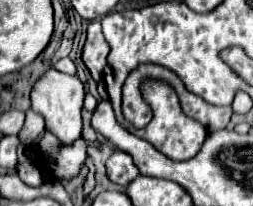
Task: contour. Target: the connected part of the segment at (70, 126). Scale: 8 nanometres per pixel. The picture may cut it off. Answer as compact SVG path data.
M49 69L31 91L31 107L35 113L39 113L45 119L45 129L51 131L63 145L71 145L77 139L81 139L81 107L83 107L83 95L85 87L75 75L65 75L55 69Z

